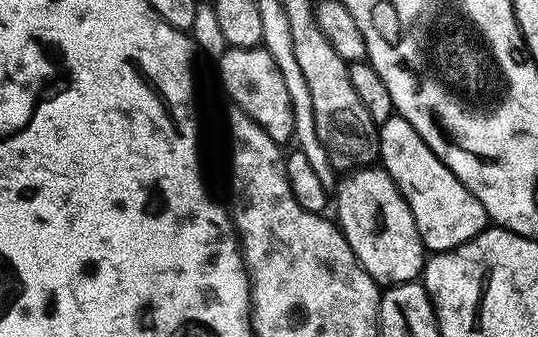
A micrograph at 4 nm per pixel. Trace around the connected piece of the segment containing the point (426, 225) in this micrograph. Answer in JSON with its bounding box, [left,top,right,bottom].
[377,115,490,254]

